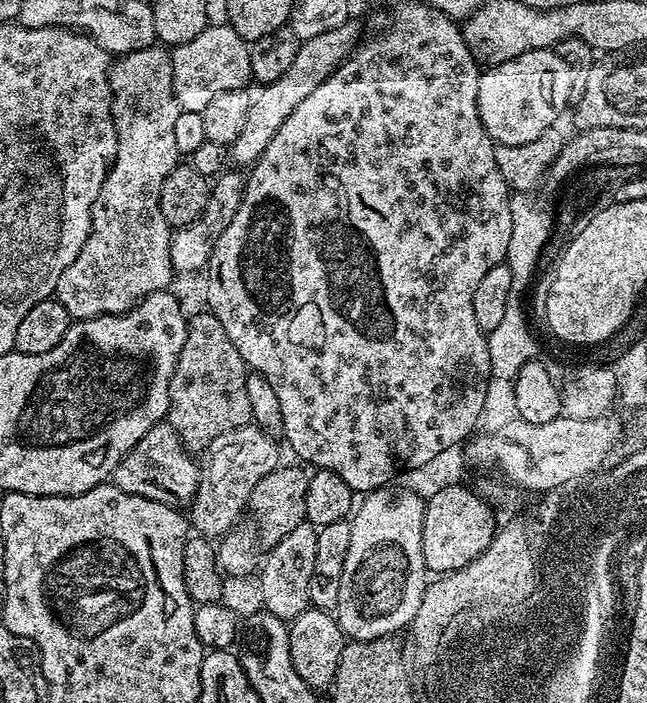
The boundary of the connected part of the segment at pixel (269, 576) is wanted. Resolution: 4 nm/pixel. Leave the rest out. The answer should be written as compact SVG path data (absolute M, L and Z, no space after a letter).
M305 520L299 523L294 530L290 530L282 541L269 549L269 556L262 564L259 578L261 580L262 594L264 595L264 608L270 614L290 622L302 614L302 610L309 608L310 577L314 572L315 547L318 546L317 534L319 529L311 522Z

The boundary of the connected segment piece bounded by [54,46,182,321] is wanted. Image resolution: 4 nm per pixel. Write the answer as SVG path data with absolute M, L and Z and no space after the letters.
M164 46L128 52L108 69L112 91L112 117L116 131L116 156L110 162L102 190L92 207L92 229L74 262L62 270L54 298L66 306L73 321L93 320L99 316L123 316L154 294L163 292L174 279L171 262L173 229L162 218L162 182L178 163L174 146L174 122L182 111L172 89L172 57Z

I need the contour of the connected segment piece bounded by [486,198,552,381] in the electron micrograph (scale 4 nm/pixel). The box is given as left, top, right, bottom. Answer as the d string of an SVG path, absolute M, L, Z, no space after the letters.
M515 199L511 206L511 230L510 241L507 247L505 264L511 272L510 299L506 304L505 315L501 323L487 335L488 349L490 350L490 366L492 377L513 381L524 364L533 361L536 357L536 340L530 332L524 314L522 296L531 280L532 274L539 267L540 256L548 241L551 232L552 220L534 205L524 201L527 199Z

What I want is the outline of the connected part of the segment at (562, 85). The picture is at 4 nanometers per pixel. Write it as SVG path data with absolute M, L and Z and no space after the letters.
M551 48L518 54L510 61L485 67L480 73L480 89L478 90L480 121L484 129L488 131L488 137L496 144L522 146L522 142L534 142L534 138L538 138L557 123L556 116L563 114L564 107L566 112L571 100L572 71Z

